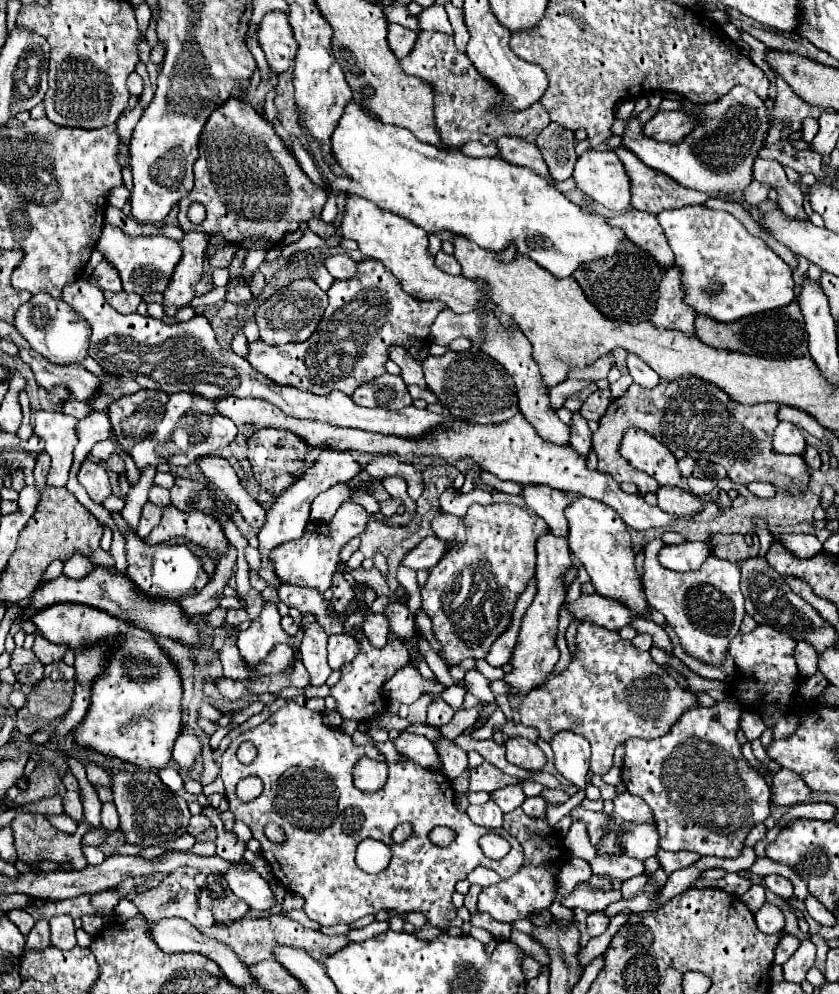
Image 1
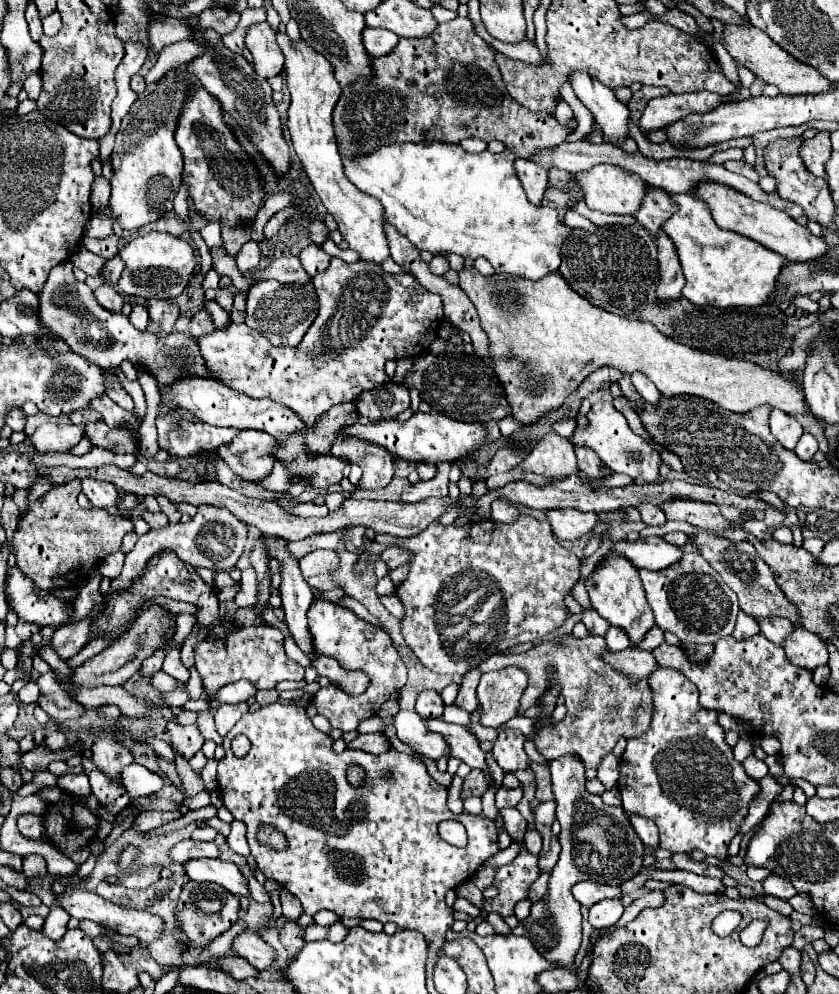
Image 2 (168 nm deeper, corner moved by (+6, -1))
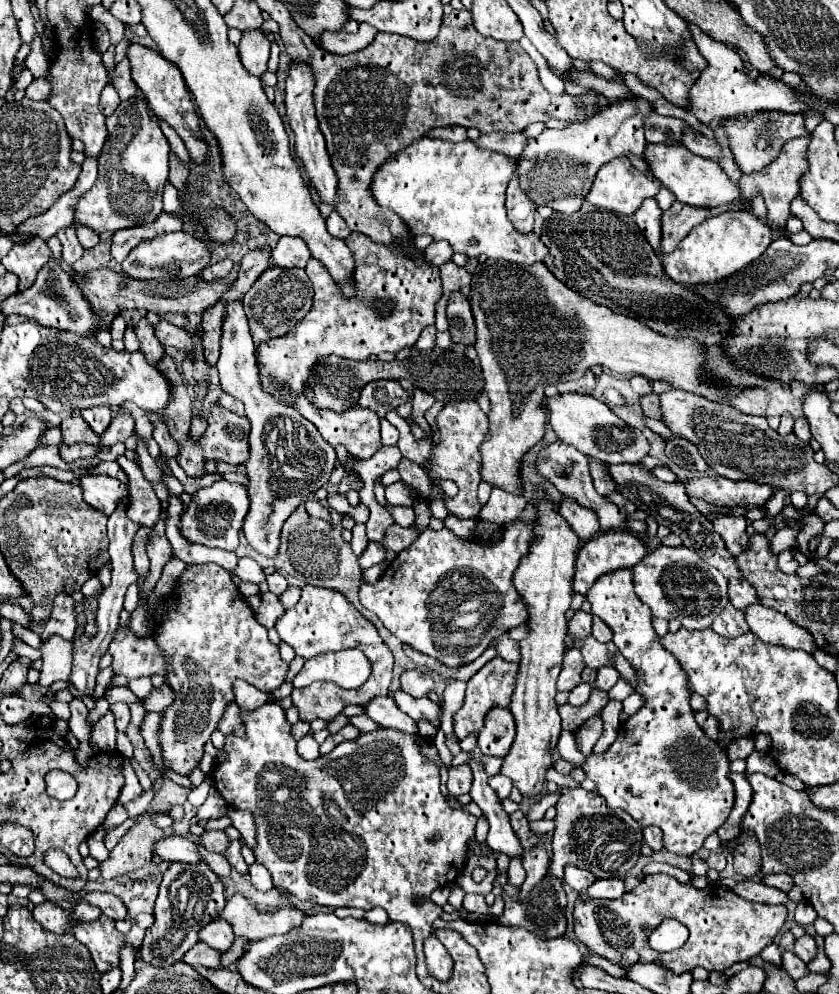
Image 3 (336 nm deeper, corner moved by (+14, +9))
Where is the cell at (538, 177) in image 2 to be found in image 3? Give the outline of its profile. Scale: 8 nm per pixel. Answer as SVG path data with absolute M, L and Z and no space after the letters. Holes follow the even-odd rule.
M513 173L513 179L509 181L505 207L507 207L507 215L509 215L511 223L515 225L515 229L525 231L525 233L529 233L533 229L533 213L535 213L537 205L521 189L517 173Z

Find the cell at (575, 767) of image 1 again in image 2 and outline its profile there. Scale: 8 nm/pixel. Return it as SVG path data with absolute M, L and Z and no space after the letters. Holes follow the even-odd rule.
M563 755L561 759L551 761L549 769L557 801L557 821L561 823L561 855L551 871L547 893L533 903L531 915L519 921L511 933L531 937L533 945L547 961L569 969L581 943L581 919L571 917L571 887L579 881L599 881L619 887L633 879L641 871L641 839L621 807L607 807L601 797L587 793L581 759L575 755Z

